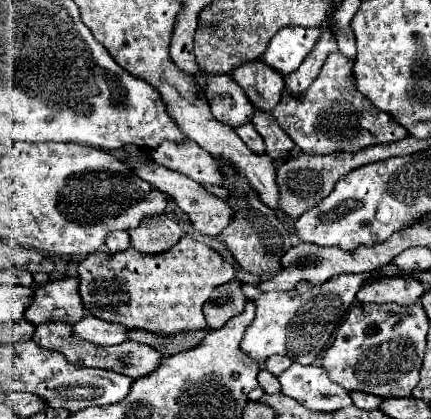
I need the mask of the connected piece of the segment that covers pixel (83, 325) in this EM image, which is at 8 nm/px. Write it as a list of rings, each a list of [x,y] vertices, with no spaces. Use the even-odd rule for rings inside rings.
[[[86,314],[80,322],[72,326],[72,334],[80,340],[86,340],[96,346],[112,346],[128,340],[130,330],[122,330],[122,326],[114,326],[110,322],[102,322],[100,318],[90,318]]]

